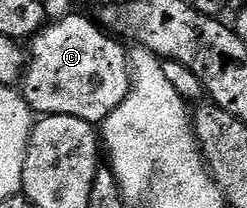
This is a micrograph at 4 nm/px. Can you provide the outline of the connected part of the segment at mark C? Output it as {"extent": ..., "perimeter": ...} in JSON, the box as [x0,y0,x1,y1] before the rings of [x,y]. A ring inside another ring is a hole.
{"extent":[20,17,129,126],"perimeter":[[[86,17],[53,21],[29,38],[20,92],[35,114],[72,115],[97,126],[116,111],[129,93],[127,46]]]}

